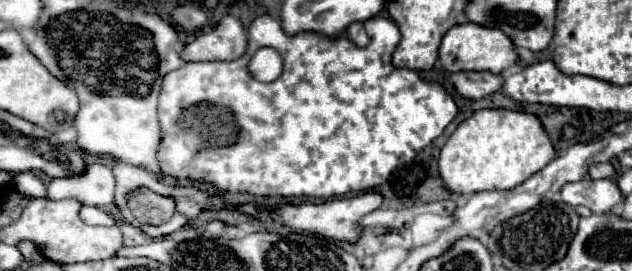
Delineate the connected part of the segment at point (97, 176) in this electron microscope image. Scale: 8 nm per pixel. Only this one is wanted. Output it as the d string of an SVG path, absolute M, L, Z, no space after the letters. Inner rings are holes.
M88 164L84 172L78 176L64 176L58 180L50 180L48 198L62 200L70 198L82 200L88 206L108 206L114 198L114 176L112 168L106 164Z

